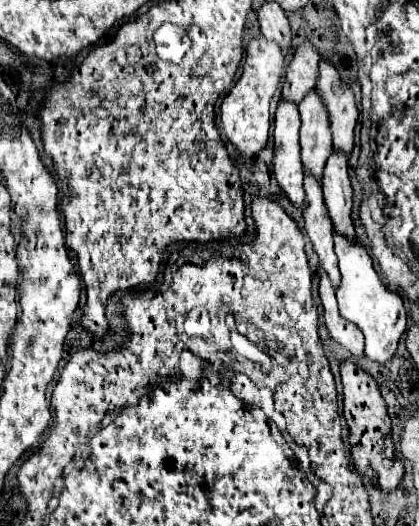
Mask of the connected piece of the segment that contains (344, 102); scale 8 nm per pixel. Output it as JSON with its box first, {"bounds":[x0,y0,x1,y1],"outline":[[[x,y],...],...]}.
{"bounds":[317,61,359,155],"outline":[[[319,61],[319,85],[317,85],[323,103],[329,111],[331,131],[333,131],[333,145],[343,153],[351,155],[353,137],[355,137],[355,123],[359,117],[359,109],[355,105],[353,91],[345,85],[339,77],[339,71],[327,61]]]}

